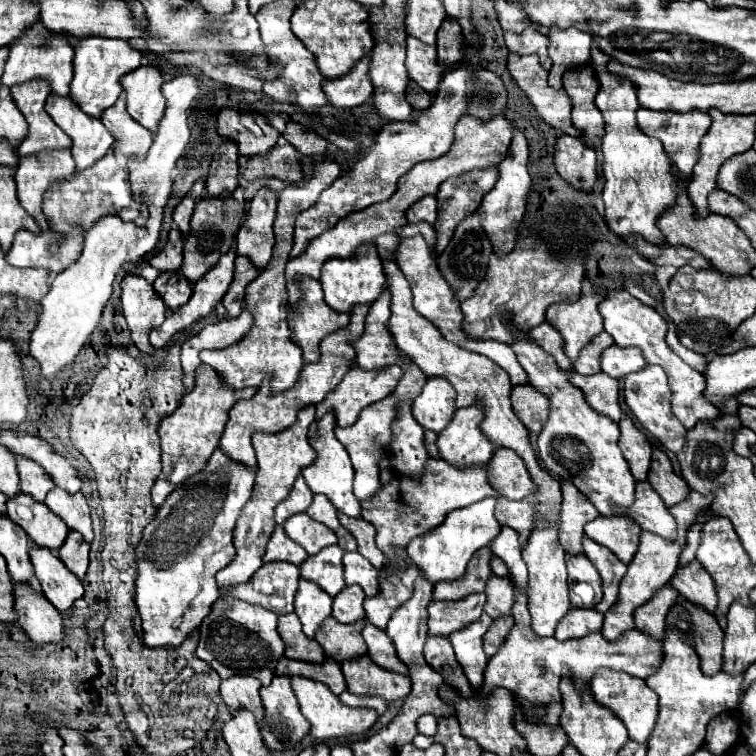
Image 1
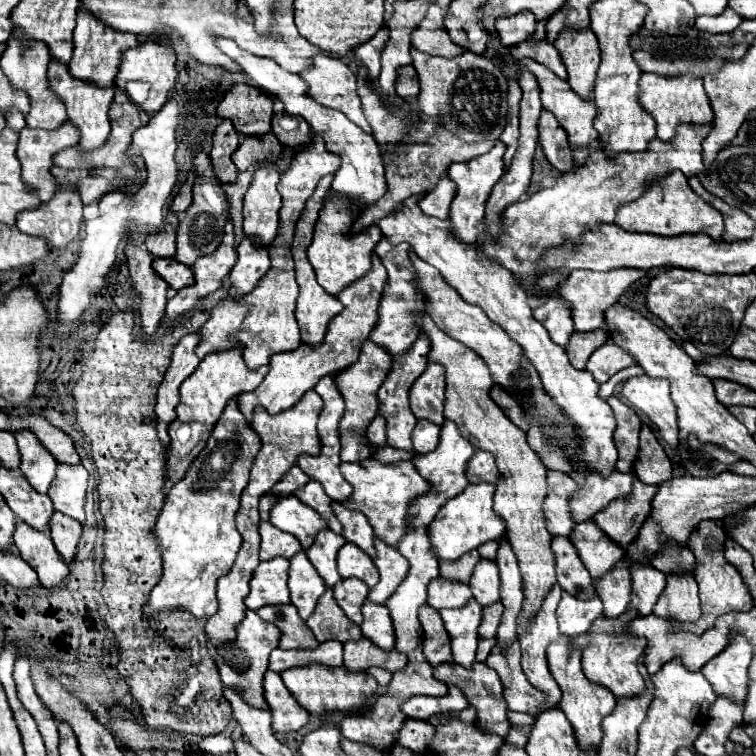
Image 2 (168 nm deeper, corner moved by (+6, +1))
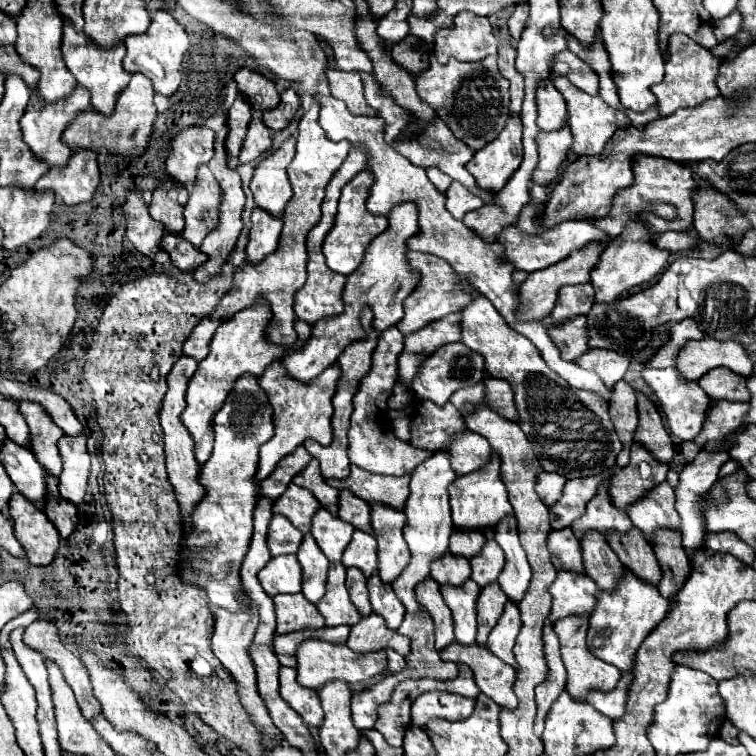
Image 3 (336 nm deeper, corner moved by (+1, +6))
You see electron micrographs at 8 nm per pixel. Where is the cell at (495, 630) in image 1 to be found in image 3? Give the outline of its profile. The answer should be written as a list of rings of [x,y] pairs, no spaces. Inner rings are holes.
[[[490,585],[488,589],[482,589],[480,605],[478,605],[478,621],[480,621],[480,625],[478,625],[478,635],[476,635],[476,643],[480,647],[486,645],[490,631],[494,629],[496,621],[504,613],[506,601],[508,601],[508,597],[504,595],[504,591],[498,585]]]

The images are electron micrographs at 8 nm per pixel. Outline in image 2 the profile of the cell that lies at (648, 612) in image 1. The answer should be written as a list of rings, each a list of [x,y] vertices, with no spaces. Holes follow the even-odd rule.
[[[631,566],[631,602],[629,608],[637,610],[641,616],[651,614],[653,606],[663,592],[665,586],[665,574],[659,574],[653,566]]]

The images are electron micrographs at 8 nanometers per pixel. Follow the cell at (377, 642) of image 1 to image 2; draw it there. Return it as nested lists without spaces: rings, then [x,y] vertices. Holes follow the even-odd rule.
[[[365,600],[363,618],[365,618],[361,624],[363,636],[387,652],[393,650],[395,648],[395,632],[393,632],[393,622],[391,622],[391,614],[389,614],[387,606],[385,604],[375,606],[375,602]]]

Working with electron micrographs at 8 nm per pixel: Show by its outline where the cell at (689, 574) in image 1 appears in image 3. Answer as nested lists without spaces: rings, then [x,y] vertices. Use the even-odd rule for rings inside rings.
[[[664,481],[656,485],[656,489],[652,489],[652,493],[644,497],[644,501],[638,501],[636,505],[632,505],[632,509],[628,511],[628,517],[634,523],[634,527],[640,529],[644,537],[652,543],[654,531],[658,527],[680,531],[680,515],[674,509],[674,501],[676,501],[674,487],[670,487]]]

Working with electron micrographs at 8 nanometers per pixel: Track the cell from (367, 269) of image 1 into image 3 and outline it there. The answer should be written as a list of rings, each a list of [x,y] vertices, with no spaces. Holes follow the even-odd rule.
[[[360,171],[342,189],[342,195],[340,195],[340,201],[338,201],[338,213],[336,213],[336,219],[334,219],[334,227],[330,229],[330,233],[326,235],[324,245],[322,245],[326,265],[334,273],[350,275],[352,271],[356,271],[358,265],[362,263],[364,251],[370,245],[370,241],[388,227],[386,217],[374,217],[372,213],[368,213],[368,209],[364,209],[364,197],[368,197],[368,185],[372,185],[372,177],[368,177],[368,173],[364,173],[364,171]]]

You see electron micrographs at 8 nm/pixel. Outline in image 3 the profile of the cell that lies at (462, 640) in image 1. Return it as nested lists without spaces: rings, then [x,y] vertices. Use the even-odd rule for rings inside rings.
[[[468,579],[460,587],[442,585],[440,589],[442,589],[442,597],[454,617],[456,641],[462,645],[474,645],[476,643],[476,629],[478,629],[476,601],[480,597],[480,587],[472,579]]]

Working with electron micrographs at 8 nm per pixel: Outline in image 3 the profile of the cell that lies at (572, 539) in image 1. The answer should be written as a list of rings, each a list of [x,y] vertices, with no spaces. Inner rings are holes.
[[[542,471],[542,473],[540,473],[540,483],[536,485],[540,499],[542,499],[548,507],[556,505],[556,501],[558,501],[560,495],[562,495],[564,483],[566,483],[566,477],[564,477],[564,475]]]

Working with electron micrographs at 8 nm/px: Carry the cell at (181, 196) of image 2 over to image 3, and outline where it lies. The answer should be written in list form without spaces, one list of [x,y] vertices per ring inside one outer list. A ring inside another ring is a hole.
[[[186,129],[172,139],[172,151],[166,159],[166,171],[182,187],[192,187],[196,169],[214,155],[214,133],[210,129]]]

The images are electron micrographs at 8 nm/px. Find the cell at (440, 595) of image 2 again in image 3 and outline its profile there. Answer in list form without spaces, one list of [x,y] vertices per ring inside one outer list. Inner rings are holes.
[[[446,553],[440,561],[432,563],[430,577],[440,585],[462,585],[470,579],[470,563],[464,561],[464,557]]]

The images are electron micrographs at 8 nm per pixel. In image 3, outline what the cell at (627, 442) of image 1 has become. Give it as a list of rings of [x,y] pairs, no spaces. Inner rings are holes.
[[[618,381],[612,389],[612,405],[610,405],[612,421],[616,427],[616,433],[624,445],[624,449],[618,453],[616,465],[626,467],[630,459],[630,445],[634,431],[638,427],[638,409],[636,409],[636,391],[626,383]]]

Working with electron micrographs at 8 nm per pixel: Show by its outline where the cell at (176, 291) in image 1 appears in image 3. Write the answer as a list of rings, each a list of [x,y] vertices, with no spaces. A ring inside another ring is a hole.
[[[166,233],[160,241],[160,249],[170,255],[172,263],[180,271],[194,271],[206,261],[204,253],[200,253],[198,249],[192,249],[192,245],[188,245],[188,241],[184,241],[180,235]]]

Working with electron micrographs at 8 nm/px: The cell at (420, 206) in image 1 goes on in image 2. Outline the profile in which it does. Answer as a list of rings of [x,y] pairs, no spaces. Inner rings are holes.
[[[445,172],[443,178],[439,178],[439,186],[435,186],[435,190],[431,190],[431,194],[427,194],[419,202],[419,206],[427,216],[447,220],[451,198],[455,198],[455,182],[451,182],[451,178],[447,178],[447,172]]]

